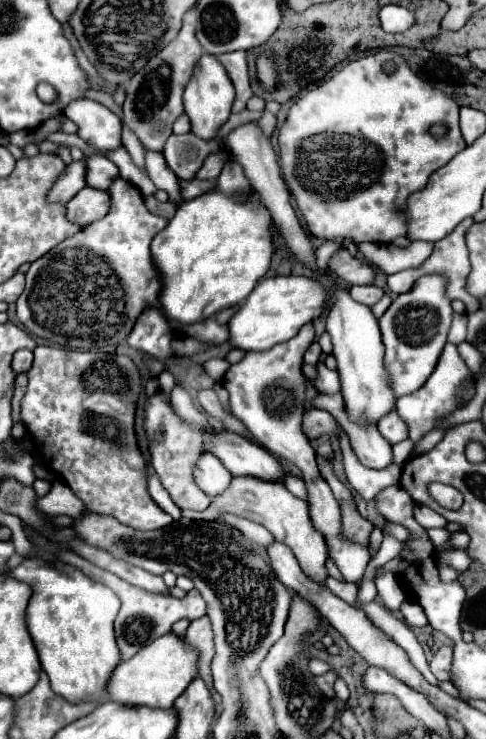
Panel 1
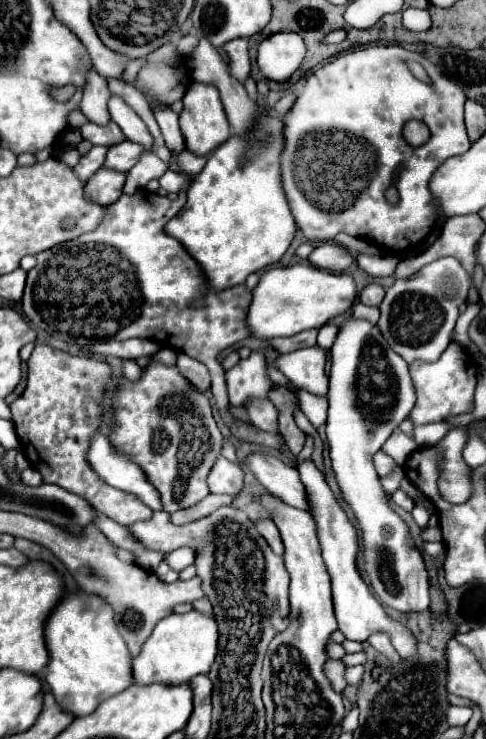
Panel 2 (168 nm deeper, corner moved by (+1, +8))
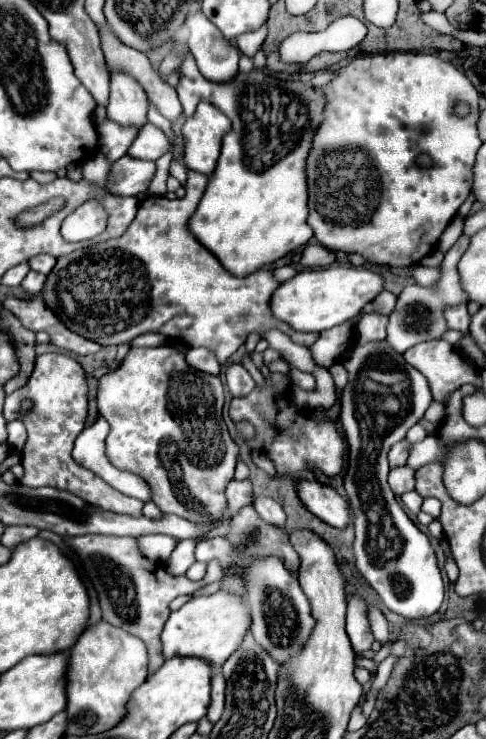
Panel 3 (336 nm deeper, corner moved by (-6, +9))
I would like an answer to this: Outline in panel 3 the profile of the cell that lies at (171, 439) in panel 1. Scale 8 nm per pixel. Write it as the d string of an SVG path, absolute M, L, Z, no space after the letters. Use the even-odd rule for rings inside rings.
M173 346L131 348L123 364L99 380L99 412L109 422L107 458L109 462L133 474L139 474L153 492L153 502L163 514L177 514L195 522L217 520L225 506L225 486L233 478L239 448L231 440L221 418L223 386L217 376L203 374L185 362L185 354Z

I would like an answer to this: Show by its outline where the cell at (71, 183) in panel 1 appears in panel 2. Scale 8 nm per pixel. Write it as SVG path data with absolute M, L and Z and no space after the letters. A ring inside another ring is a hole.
M104 145L92 147L92 149L80 159L80 163L74 167L76 175L78 175L82 181L88 181L88 179L104 165L106 151L108 151L108 147L104 147Z

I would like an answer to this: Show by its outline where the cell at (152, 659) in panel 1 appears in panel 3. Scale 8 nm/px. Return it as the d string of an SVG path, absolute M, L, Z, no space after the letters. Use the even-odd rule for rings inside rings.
M219 590L211 596L199 596L191 598L183 608L177 612L171 612L163 634L163 658L169 660L173 656L181 658L201 658L207 660L211 666L221 666L231 652L239 646L239 640L243 640L243 632L247 632L251 624L251 612L243 598L231 596L231 592Z

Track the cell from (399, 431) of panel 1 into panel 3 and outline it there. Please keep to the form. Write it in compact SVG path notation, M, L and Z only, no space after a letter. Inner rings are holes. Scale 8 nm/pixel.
M401 440L401 442L397 442L397 444L391 448L391 452L389 452L389 464L391 464L391 468L403 466L403 464L407 462L409 448L411 448L411 442L409 442L409 440Z

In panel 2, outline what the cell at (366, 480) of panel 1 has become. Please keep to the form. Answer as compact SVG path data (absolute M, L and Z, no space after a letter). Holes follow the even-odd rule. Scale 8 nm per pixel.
M316 347L292 351L288 355L280 355L274 361L276 369L288 377L298 389L312 391L314 395L328 393L328 377L326 377L326 351Z

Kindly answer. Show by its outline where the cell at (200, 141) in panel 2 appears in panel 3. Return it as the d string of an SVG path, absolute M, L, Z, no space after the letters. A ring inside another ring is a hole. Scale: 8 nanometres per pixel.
M201 102L195 116L189 116L183 124L185 144L185 166L211 176L215 170L221 140L231 130L231 122L213 104Z

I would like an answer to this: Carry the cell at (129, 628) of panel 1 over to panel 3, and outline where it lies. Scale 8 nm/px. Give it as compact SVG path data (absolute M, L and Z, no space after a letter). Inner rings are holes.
M85 534L85 536L65 536L65 542L81 560L85 560L87 576L99 594L103 620L123 628L125 632L141 638L147 644L149 672L155 672L165 662L161 656L159 634L169 618L171 600L183 594L193 594L195 590L221 578L221 566L217 560L213 560L207 566L207 574L199 582L191 582L185 576L171 576L163 568L163 564L159 568L157 562L151 562L145 556L141 556L133 538L121 538L111 534L101 534L101 536ZM159 570L161 570L161 594L159 594Z

